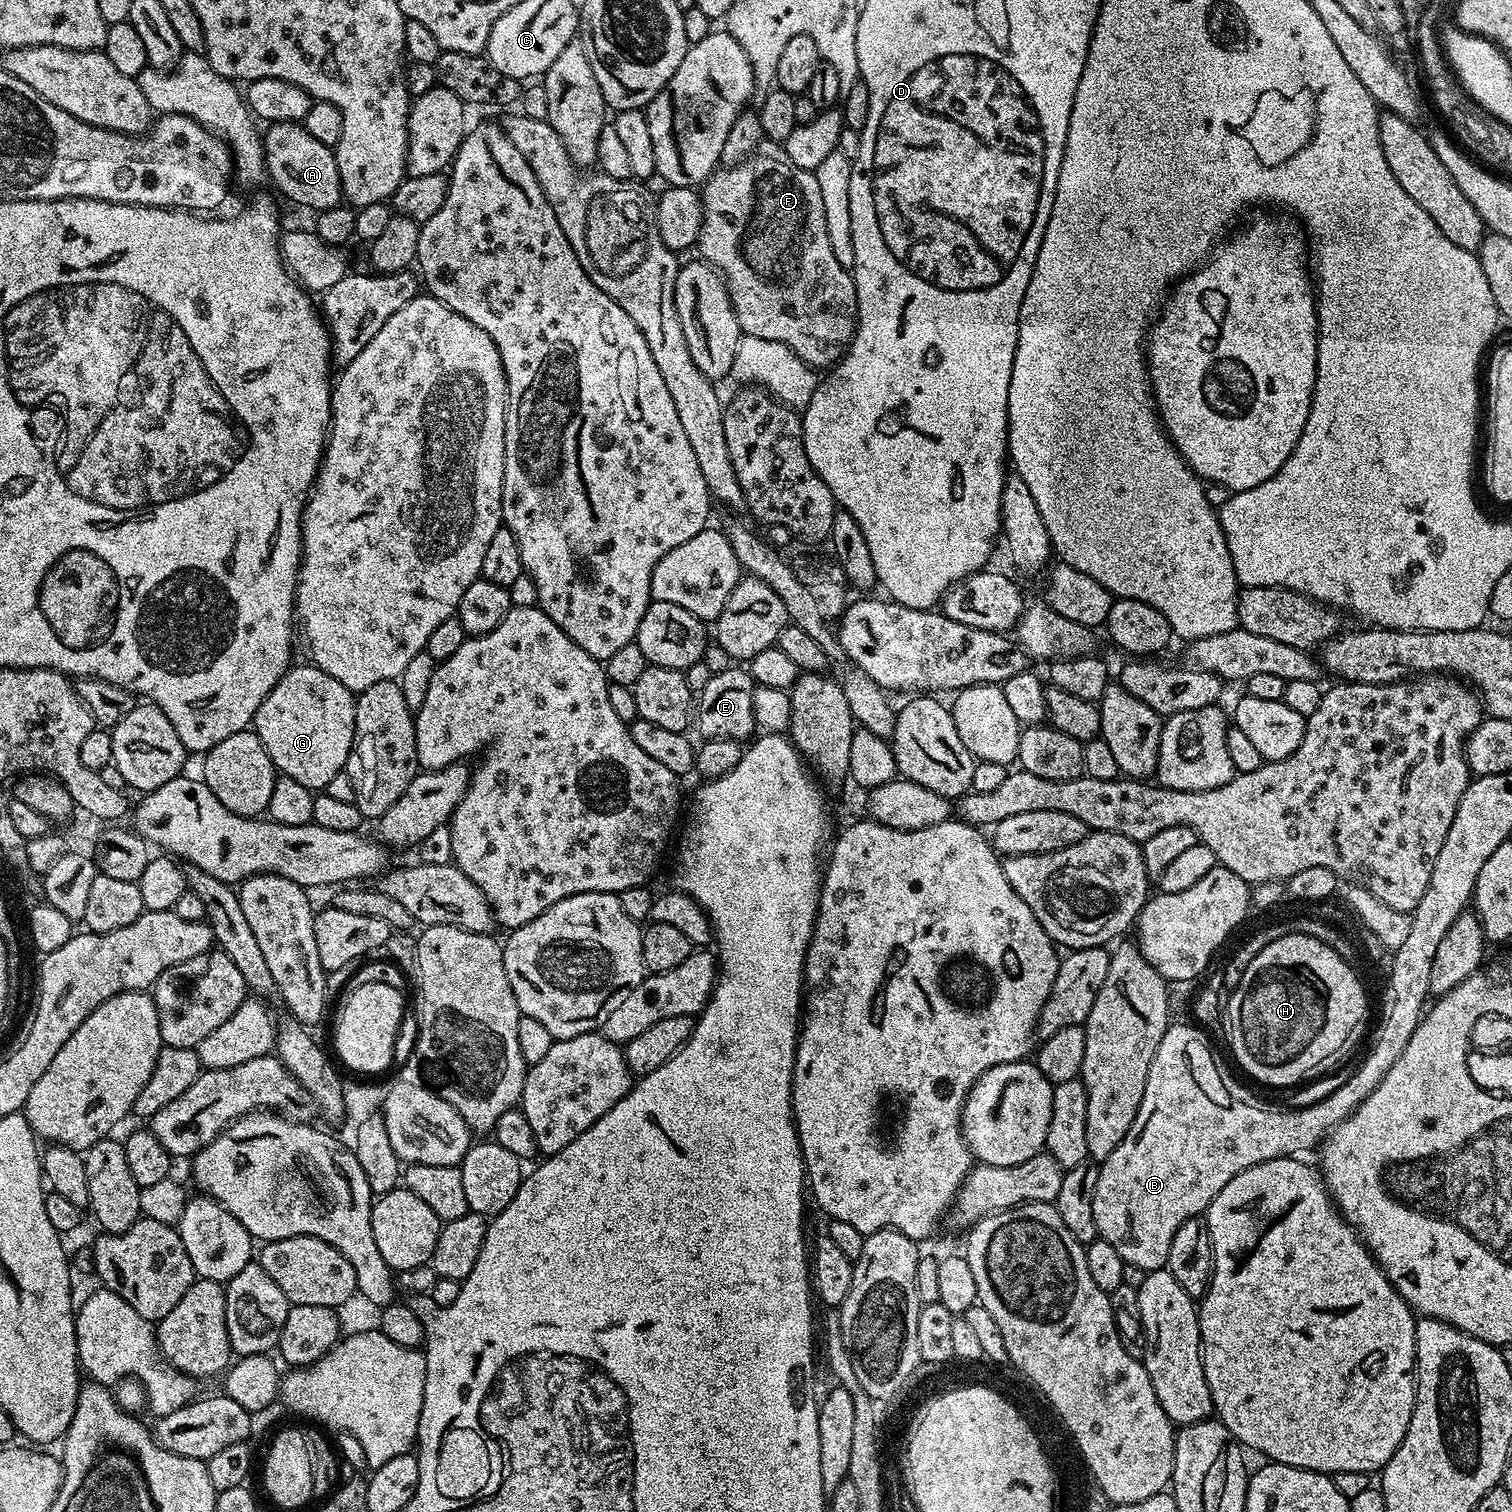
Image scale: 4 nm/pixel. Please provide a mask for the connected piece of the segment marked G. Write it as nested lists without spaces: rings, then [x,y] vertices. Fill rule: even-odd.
[[[311,663],[296,667],[289,667],[258,706],[254,731],[279,775],[294,778],[294,782],[313,790],[324,790],[330,778],[347,769],[354,742],[356,696],[338,678],[330,678]]]

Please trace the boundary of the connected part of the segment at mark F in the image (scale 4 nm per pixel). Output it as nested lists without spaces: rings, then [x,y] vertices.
[[[765,138],[743,162],[721,167],[704,181],[702,203],[704,217],[698,241],[699,255],[723,276],[740,323],[741,333],[744,336],[766,338],[770,342],[782,342],[782,346],[790,346],[790,350],[794,350],[794,354],[798,354],[798,358],[802,358],[802,362],[806,362],[811,368],[831,369],[836,361],[848,351],[848,345],[852,343],[852,335],[856,332],[856,287],[852,281],[851,271],[844,268],[842,262],[838,262],[834,249],[830,247],[830,234],[826,231],[826,210],[822,206],[822,190],[818,190],[818,178],[815,171],[799,169],[787,157],[783,143]]]

